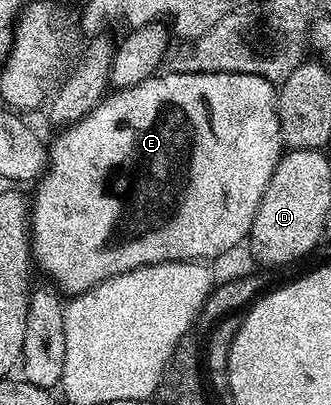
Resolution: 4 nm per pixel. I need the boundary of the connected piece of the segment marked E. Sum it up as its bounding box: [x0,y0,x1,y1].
[31,70,283,294]

